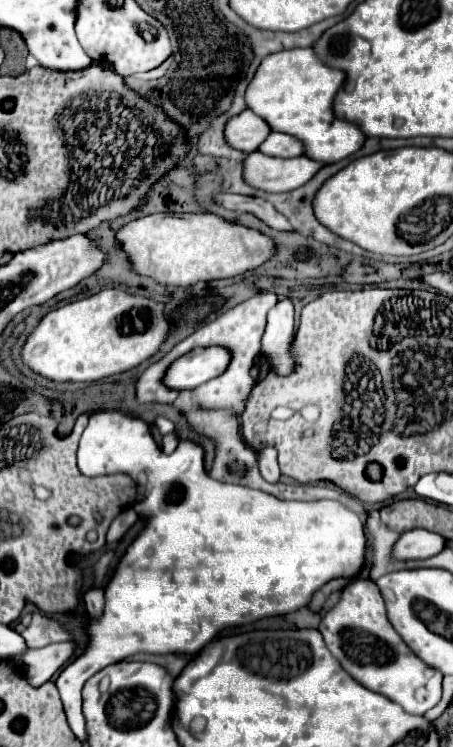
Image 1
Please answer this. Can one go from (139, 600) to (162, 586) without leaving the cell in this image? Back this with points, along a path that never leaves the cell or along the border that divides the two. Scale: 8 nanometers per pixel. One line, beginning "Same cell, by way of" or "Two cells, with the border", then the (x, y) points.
Same cell, by way of (150, 594)

